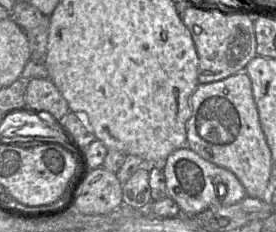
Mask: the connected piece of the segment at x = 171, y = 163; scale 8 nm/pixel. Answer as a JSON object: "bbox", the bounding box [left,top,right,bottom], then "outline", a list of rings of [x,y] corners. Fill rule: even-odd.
{"bbox":[162,147,247,216],"outline":[[[188,147],[171,153],[162,169],[166,179],[167,197],[178,205],[181,214],[185,216],[195,216],[208,208],[230,206],[247,196],[234,173],[206,161]]]}

